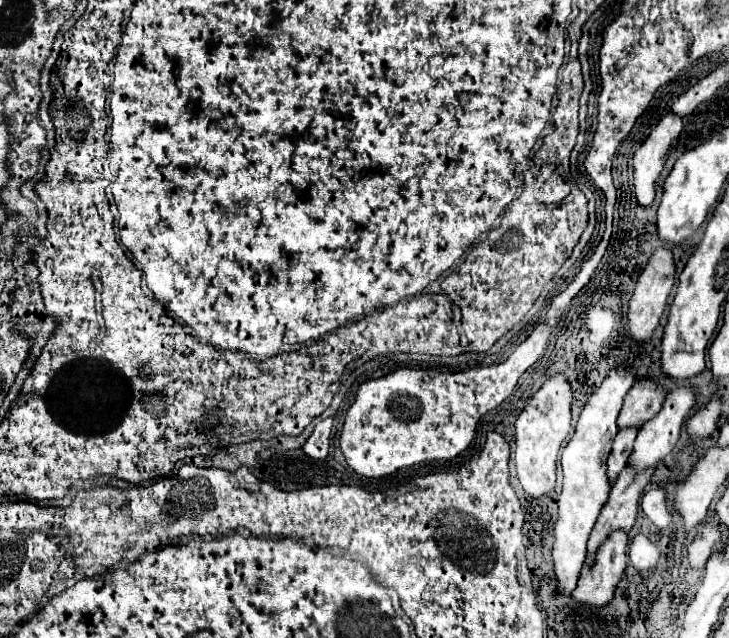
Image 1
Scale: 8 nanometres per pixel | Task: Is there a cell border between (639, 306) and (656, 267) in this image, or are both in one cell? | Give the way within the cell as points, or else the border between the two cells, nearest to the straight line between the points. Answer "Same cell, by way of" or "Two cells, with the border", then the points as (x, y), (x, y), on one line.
Same cell, by way of (653, 288)

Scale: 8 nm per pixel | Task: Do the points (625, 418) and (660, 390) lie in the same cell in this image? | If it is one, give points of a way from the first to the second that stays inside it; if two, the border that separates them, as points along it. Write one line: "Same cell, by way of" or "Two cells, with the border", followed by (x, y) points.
Same cell, by way of (643, 399)

